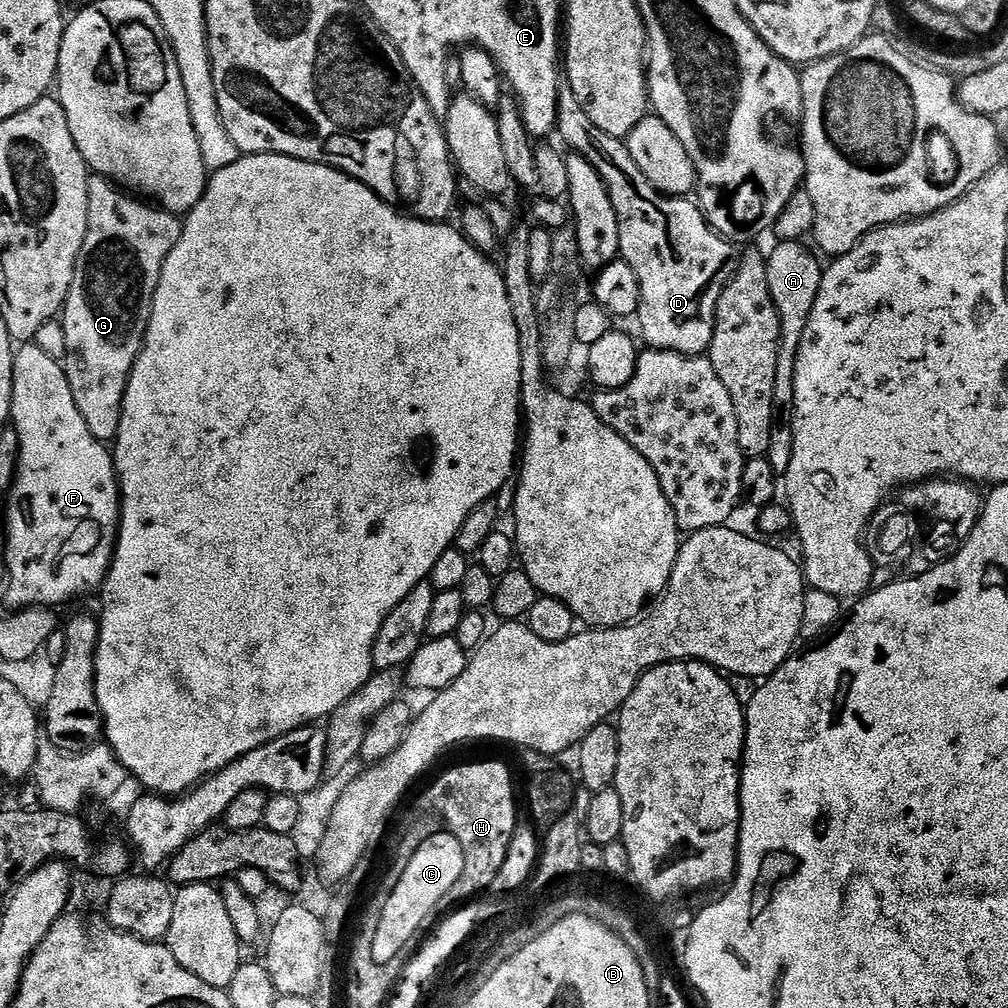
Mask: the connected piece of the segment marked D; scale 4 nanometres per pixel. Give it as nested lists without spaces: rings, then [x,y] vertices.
[[[561,86],[558,90],[555,135],[564,139],[569,153],[586,158],[586,162],[590,162],[590,166],[598,170],[610,194],[610,202],[614,202],[620,235],[619,259],[625,260],[630,270],[634,270],[634,278],[638,278],[640,287],[638,321],[640,320],[640,332],[644,335],[645,345],[648,348],[660,348],[664,352],[680,352],[684,356],[707,353],[716,325],[718,298],[734,271],[733,245],[719,232],[709,228],[708,221],[691,199],[663,196],[658,190],[654,190],[654,186],[646,182],[642,170],[638,170],[634,158],[630,158],[627,143],[621,137],[606,134],[606,130],[598,130],[598,126],[590,122],[590,114],[582,110],[582,102],[574,98],[574,90],[567,86]]]

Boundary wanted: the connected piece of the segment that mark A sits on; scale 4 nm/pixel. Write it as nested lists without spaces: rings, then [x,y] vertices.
[[[786,240],[775,245],[772,253],[767,253],[768,289],[770,298],[780,315],[780,349],[778,350],[778,368],[774,378],[774,398],[776,407],[788,410],[794,398],[794,362],[798,354],[798,342],[802,338],[802,330],[814,308],[814,298],[818,296],[818,286],[822,275],[822,264],[819,264],[803,247],[803,243]]]

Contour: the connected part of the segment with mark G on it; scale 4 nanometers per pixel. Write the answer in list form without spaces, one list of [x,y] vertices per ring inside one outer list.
[[[93,175],[89,179],[88,229],[82,242],[82,250],[78,254],[74,282],[62,309],[68,351],[62,363],[70,382],[70,391],[74,393],[78,414],[82,414],[90,434],[94,434],[98,441],[112,442],[116,439],[128,378],[132,373],[136,355],[144,344],[144,329],[148,323],[152,295],[160,277],[160,270],[180,237],[181,227],[182,220],[179,215],[166,212],[159,206],[153,206],[121,190],[103,176]]]

